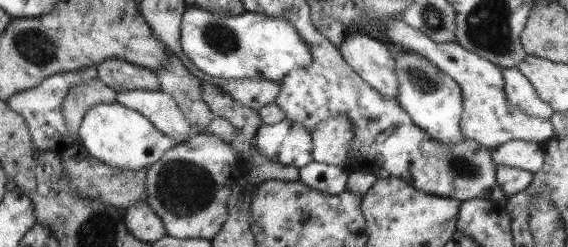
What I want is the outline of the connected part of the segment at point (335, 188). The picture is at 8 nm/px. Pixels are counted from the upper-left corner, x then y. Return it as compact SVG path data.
M311 161L311 164L305 165L303 168L299 168L299 182L303 183L309 188L319 190L320 192L327 193L329 195L339 195L347 189L347 181L350 172L337 167L337 165L327 165L327 163L317 163L317 161Z

